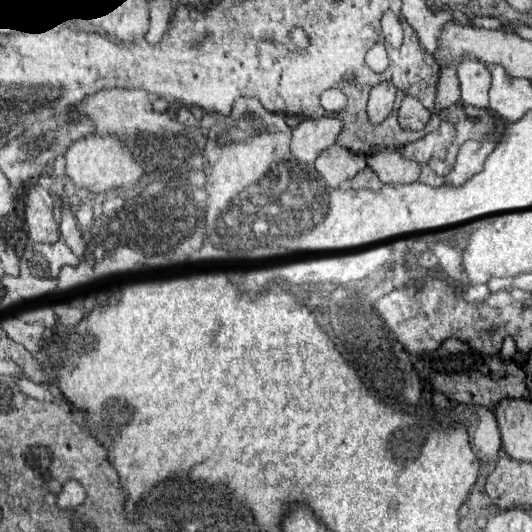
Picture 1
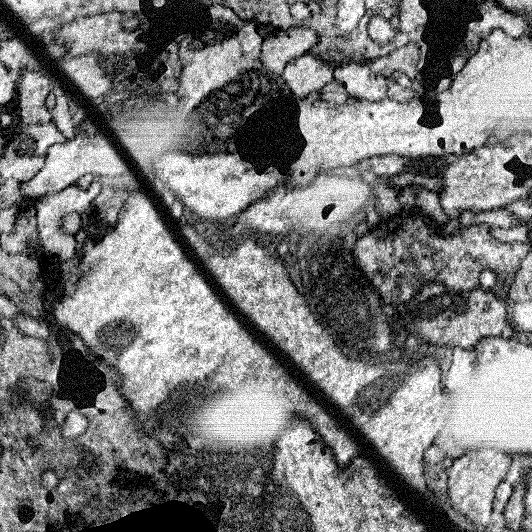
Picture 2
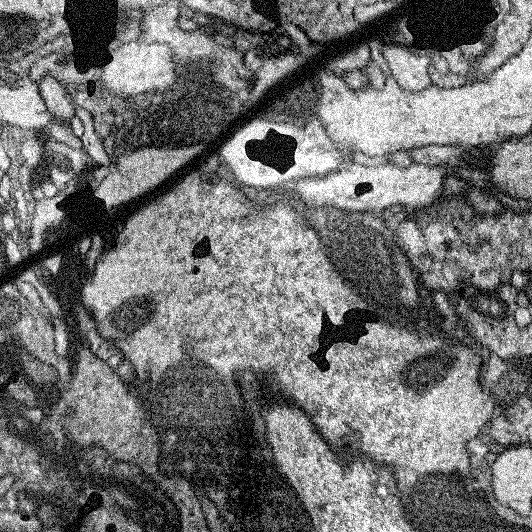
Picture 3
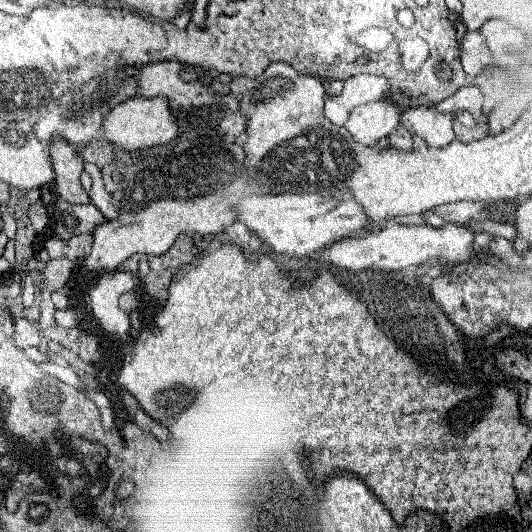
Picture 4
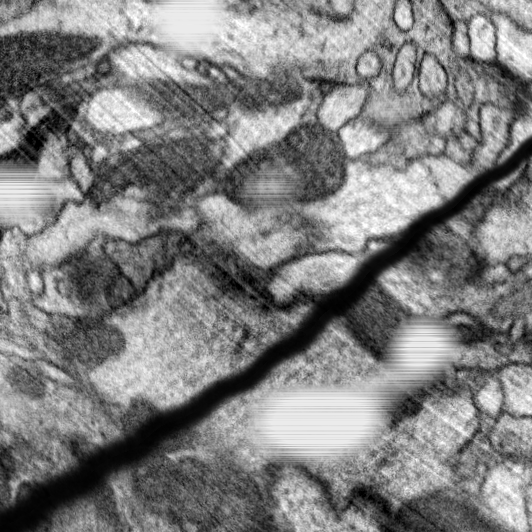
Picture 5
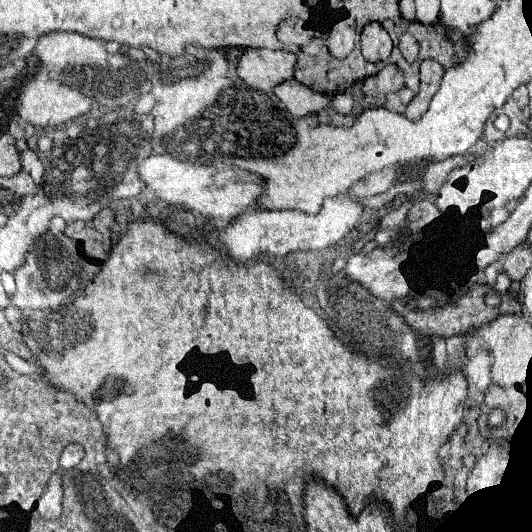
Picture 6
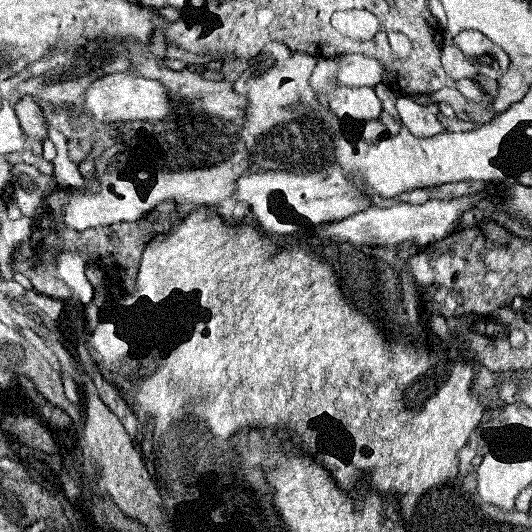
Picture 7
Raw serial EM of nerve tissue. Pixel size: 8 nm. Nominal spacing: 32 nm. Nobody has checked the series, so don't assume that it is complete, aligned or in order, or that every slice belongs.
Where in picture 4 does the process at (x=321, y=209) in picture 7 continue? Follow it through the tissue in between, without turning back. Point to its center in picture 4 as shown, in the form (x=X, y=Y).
(x=295, y=225)

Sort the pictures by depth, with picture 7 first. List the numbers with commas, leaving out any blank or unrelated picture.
7, 3, 4, 2, 1, 5, 6

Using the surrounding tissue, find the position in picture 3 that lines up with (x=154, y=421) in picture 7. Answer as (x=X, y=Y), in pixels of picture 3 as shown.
(x=152, y=363)

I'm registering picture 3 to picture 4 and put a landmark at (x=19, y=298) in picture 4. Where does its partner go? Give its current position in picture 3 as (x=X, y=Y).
(x=13, y=235)

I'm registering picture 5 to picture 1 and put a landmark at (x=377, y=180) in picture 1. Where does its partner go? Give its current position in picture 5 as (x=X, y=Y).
(x=401, y=154)

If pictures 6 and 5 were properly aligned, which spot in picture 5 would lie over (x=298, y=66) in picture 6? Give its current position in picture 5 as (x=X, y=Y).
(x=364, y=103)

